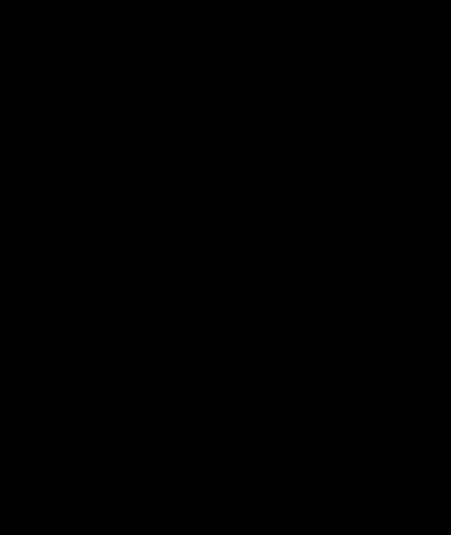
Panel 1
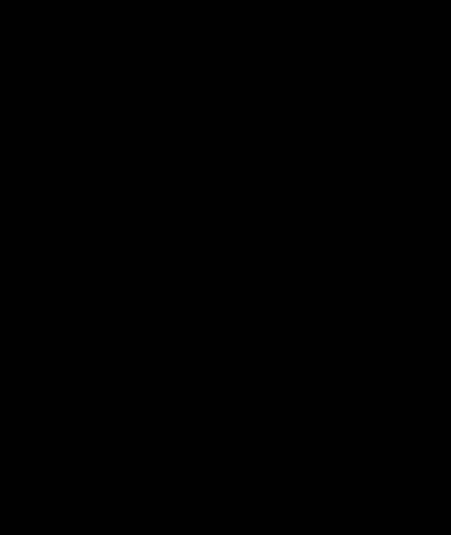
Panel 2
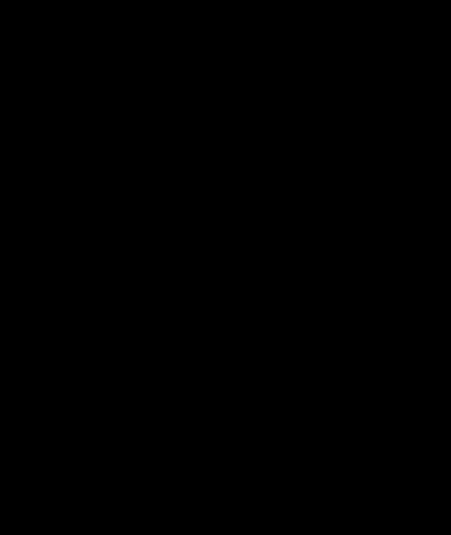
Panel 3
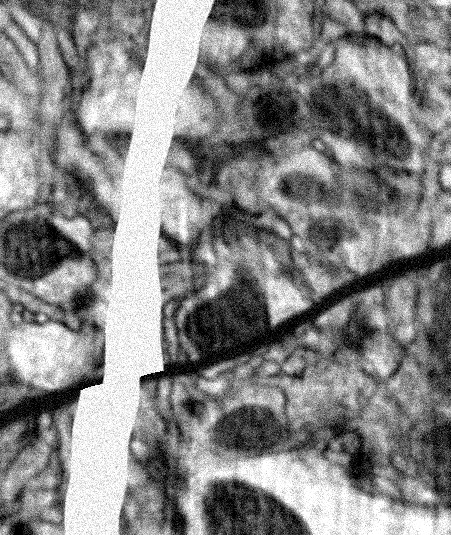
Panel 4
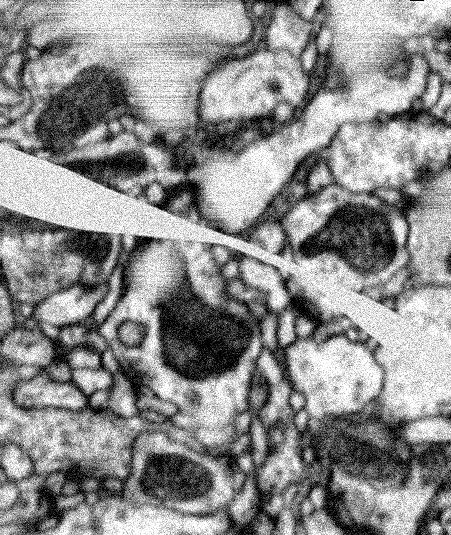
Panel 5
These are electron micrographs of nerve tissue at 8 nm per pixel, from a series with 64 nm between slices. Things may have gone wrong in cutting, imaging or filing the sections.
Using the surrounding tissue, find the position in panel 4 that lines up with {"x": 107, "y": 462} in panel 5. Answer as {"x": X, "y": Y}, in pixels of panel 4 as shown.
{"x": 305, "y": 419}

